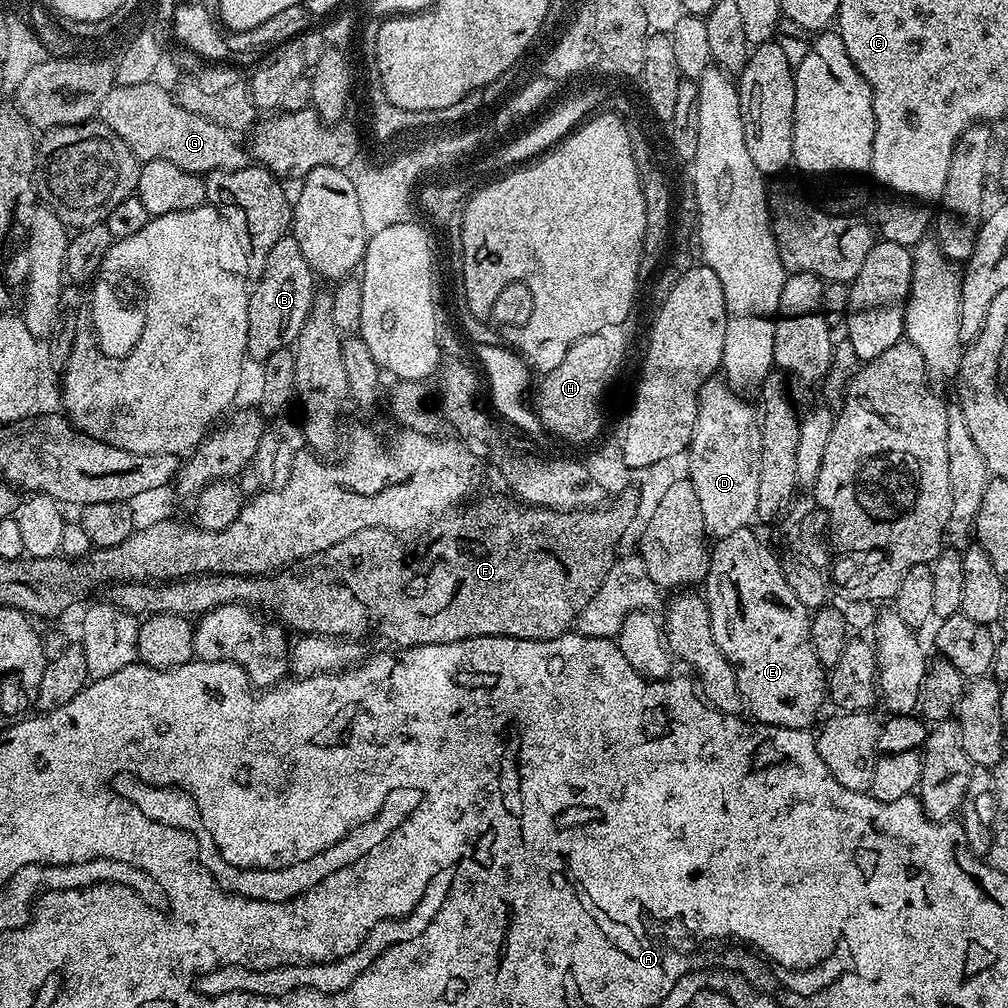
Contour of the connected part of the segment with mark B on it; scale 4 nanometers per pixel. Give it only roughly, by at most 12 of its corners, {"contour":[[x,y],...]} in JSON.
{"contour":[[298,242],[265,256],[248,298],[248,356],[295,345],[317,281]]}

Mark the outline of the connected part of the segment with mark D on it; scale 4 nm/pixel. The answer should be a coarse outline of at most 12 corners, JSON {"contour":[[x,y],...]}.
{"contour":[[724,378],[698,394],[687,475],[709,537],[757,519],[758,412]]}

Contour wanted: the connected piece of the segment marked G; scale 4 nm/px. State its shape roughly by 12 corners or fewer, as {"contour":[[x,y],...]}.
{"contour":[[151,80],[115,85],[97,117],[141,162],[247,167],[235,135]]}

